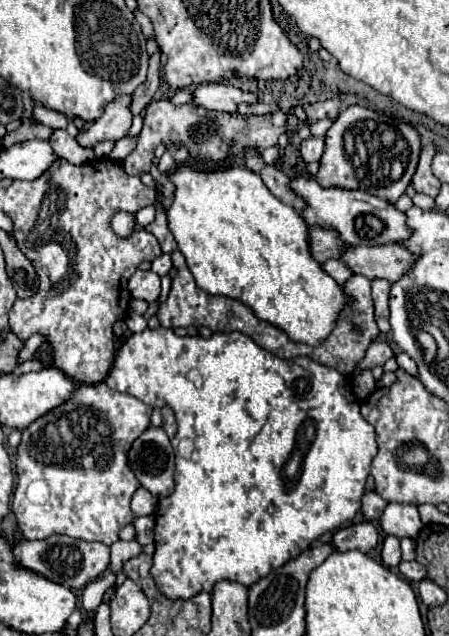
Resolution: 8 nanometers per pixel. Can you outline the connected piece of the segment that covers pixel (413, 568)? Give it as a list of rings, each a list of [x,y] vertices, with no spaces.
[[[401,561],[399,571],[401,571],[401,575],[405,575],[411,581],[423,581],[427,577],[427,569],[417,561]]]

